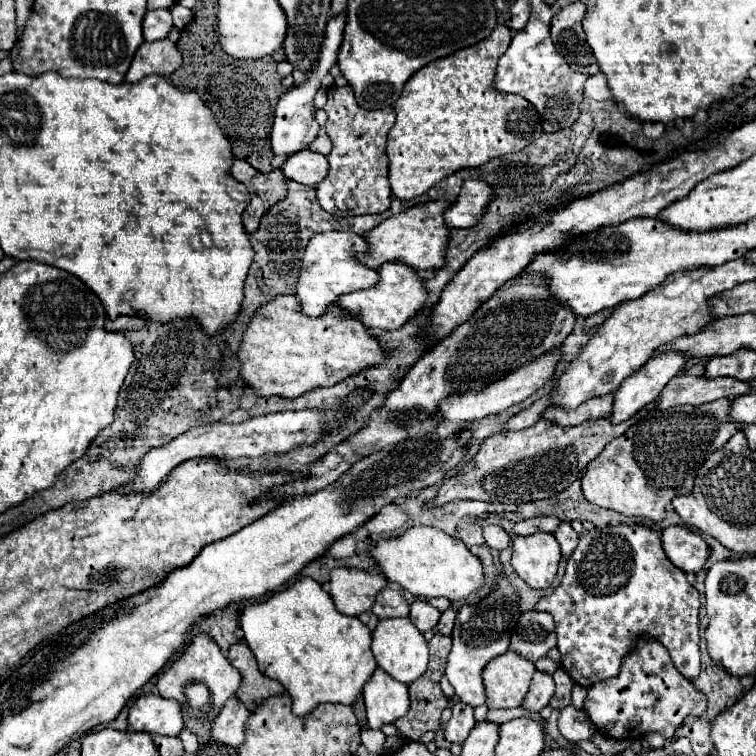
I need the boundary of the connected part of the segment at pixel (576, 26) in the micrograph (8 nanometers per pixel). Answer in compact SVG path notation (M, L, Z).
M573 2L559 10L551 22L551 38L559 54L575 72L597 74L599 64L589 44L585 42L585 32L581 28L583 14L585 14L583 2Z

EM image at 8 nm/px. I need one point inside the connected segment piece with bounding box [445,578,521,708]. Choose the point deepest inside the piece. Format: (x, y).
(482, 630)

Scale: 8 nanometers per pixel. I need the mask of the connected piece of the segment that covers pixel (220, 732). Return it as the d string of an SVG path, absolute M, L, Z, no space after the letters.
M237 698L227 700L223 710L219 712L217 720L213 722L213 738L217 738L223 744L229 744L229 746L243 744L245 730L247 730L245 724L247 724L249 716L251 716L251 712L247 710L247 706L241 700L237 700Z

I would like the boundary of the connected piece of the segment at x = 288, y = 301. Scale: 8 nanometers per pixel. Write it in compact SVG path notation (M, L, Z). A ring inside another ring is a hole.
M279 294L271 298L271 302L259 306L259 310L255 312L255 316L249 320L245 328L237 356L241 362L239 376L257 396L279 394L285 398L297 398L319 386L333 386L343 378L357 374L363 368L379 364L387 358L387 354L383 354L375 336L371 336L357 318L351 318L339 306L327 308L327 312L319 318L305 316L299 312L299 300L293 294Z

